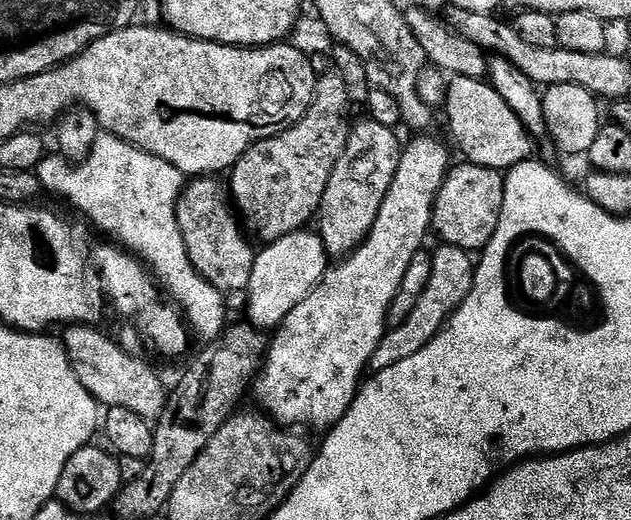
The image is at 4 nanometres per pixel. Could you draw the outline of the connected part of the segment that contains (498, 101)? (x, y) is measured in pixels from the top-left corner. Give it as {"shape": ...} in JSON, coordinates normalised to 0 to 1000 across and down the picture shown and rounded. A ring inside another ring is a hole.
{"shape":[[[712,150],[708,181],[702,185],[700,196],[710,212],[710,244],[735,296],[731,300],[740,312],[802,333],[815,317],[845,304],[846,269],[827,240],[827,233],[821,233],[821,217],[815,217],[815,210],[808,210],[808,202],[802,202],[796,187],[789,187],[778,160],[765,150]]]}

